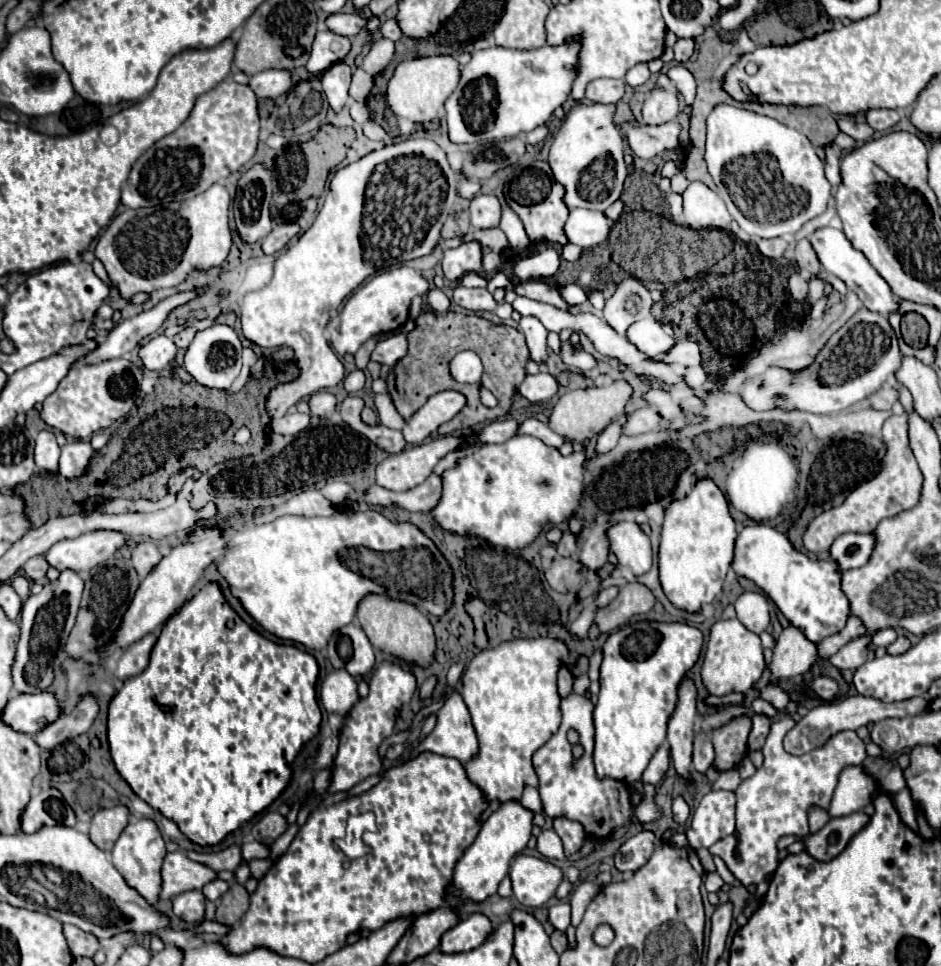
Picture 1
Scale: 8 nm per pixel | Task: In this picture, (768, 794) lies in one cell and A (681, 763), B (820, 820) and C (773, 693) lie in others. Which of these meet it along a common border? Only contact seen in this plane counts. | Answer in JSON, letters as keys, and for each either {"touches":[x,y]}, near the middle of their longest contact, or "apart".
{"A":"apart","B":{"touches":[808,814]},"C":{"touches":[770,704]}}

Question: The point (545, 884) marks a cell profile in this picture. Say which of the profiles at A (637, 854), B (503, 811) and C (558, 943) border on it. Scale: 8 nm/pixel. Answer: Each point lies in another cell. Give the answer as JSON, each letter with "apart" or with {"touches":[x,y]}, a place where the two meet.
{"A":"apart","B":{"touches":[510,863]},"C":"apart"}

